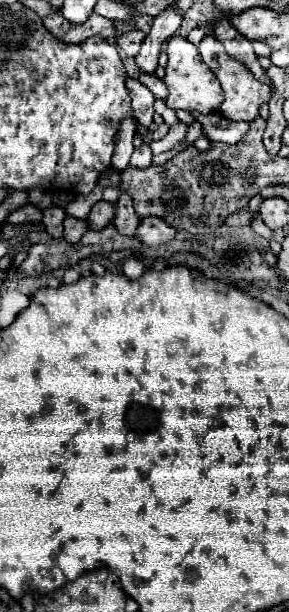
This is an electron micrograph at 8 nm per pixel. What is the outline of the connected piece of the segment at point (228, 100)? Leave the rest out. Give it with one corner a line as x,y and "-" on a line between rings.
213,36
203,38
203,42
199,44
199,52
203,62
213,68
215,76
219,78
223,92
225,92
225,100
221,104
221,114
229,120
253,120
257,116
257,110
263,102
269,102
271,98
271,88
267,84
261,84
247,68
241,68
241,64
237,64
237,60
229,60
229,56
225,56
225,50
221,48
221,44
217,44
217,40
213,40

